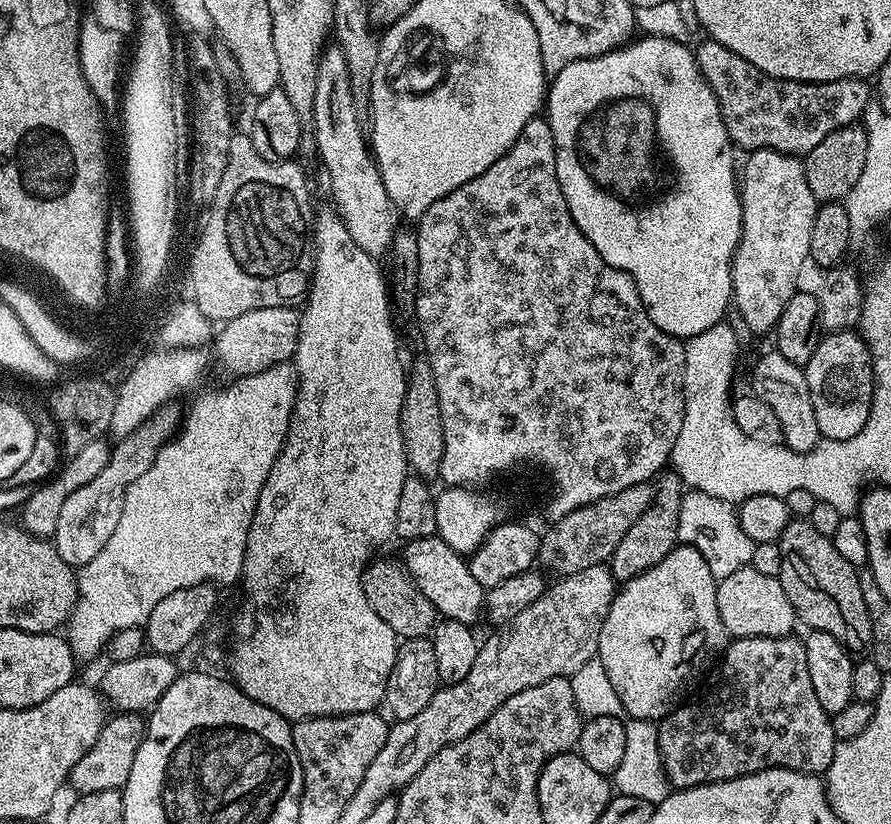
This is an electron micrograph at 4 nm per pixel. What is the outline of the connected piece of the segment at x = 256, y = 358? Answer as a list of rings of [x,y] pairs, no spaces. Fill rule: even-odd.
[[[292,306],[263,308],[238,314],[215,333],[216,360],[229,372],[229,377],[243,378],[258,374],[264,368],[289,363],[296,354],[296,335],[300,332],[300,312]]]

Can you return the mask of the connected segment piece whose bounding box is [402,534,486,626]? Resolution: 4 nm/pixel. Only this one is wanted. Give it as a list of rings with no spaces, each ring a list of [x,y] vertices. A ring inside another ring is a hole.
[[[439,534],[427,536],[421,540],[410,540],[403,545],[402,563],[405,570],[412,576],[412,581],[430,598],[437,613],[445,620],[454,620],[463,624],[473,625],[481,616],[485,607],[485,588],[475,581],[474,574],[469,570],[465,557],[453,550]]]

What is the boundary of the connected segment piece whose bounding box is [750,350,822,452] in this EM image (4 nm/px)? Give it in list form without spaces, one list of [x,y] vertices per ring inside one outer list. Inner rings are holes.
[[[769,350],[761,354],[756,365],[752,368],[751,395],[762,398],[770,410],[774,410],[784,435],[782,443],[795,452],[809,452],[822,437],[818,430],[818,422],[814,418],[814,406],[810,402],[810,390],[806,386],[806,378],[801,365],[794,362],[786,362],[782,354],[775,350]]]

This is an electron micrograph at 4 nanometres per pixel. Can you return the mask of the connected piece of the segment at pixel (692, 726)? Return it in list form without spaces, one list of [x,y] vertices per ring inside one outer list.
[[[796,634],[791,636],[779,636],[778,638],[738,636],[725,647],[719,664],[720,681],[717,682],[716,689],[713,690],[712,696],[706,697],[705,700],[696,700],[693,704],[685,703],[683,706],[673,710],[669,716],[659,721],[656,729],[656,733],[658,734],[658,746],[662,754],[664,772],[668,776],[669,785],[676,790],[682,788],[697,788],[703,784],[717,784],[723,780],[753,776],[756,772],[761,772],[767,768],[785,768],[786,770],[794,770],[795,772],[810,772],[813,774],[827,773],[830,762],[834,758],[834,750],[836,749],[838,739],[834,734],[832,716],[826,710],[822,710],[822,702],[818,702],[818,694],[814,694],[814,686],[810,683],[810,669],[806,667],[806,650],[804,649],[803,639]]]

